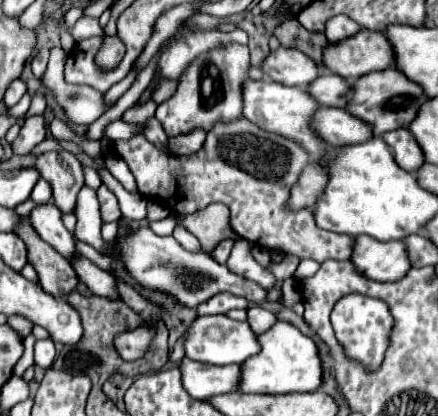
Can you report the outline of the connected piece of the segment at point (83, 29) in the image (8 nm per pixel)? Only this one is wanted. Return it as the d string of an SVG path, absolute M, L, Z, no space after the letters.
M80 17L78 23L74 25L74 39L82 41L82 39L88 39L88 37L94 37L94 35L102 35L102 27L100 27L98 19Z

